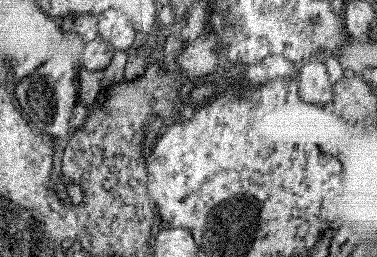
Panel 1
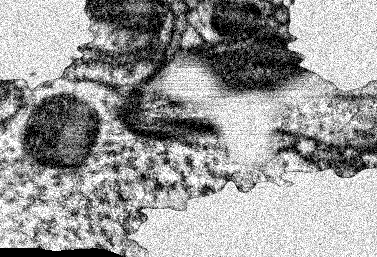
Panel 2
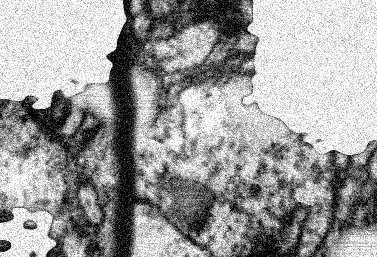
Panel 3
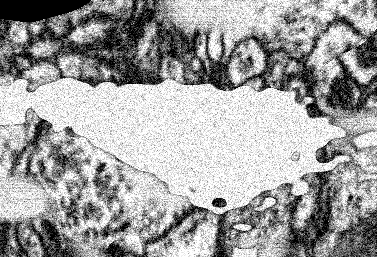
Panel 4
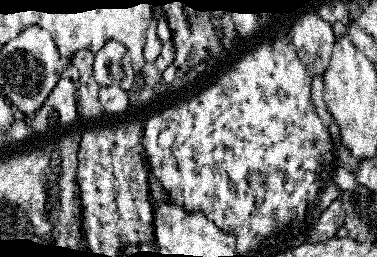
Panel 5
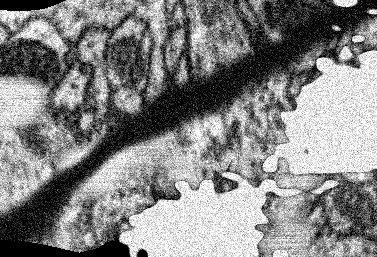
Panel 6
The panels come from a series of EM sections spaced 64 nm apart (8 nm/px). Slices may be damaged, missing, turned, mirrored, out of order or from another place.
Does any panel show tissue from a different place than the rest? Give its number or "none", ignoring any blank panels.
2

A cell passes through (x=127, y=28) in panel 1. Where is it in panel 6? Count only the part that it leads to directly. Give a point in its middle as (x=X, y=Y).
(x=127, y=49)

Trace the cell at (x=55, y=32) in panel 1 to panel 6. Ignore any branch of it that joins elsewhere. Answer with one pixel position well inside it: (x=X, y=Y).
(x=35, y=55)

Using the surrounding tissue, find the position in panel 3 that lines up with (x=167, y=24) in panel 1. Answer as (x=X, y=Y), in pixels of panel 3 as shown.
(x=142, y=10)

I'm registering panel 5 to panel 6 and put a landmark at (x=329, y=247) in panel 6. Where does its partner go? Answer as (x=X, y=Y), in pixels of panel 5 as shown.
(x=346, y=248)

